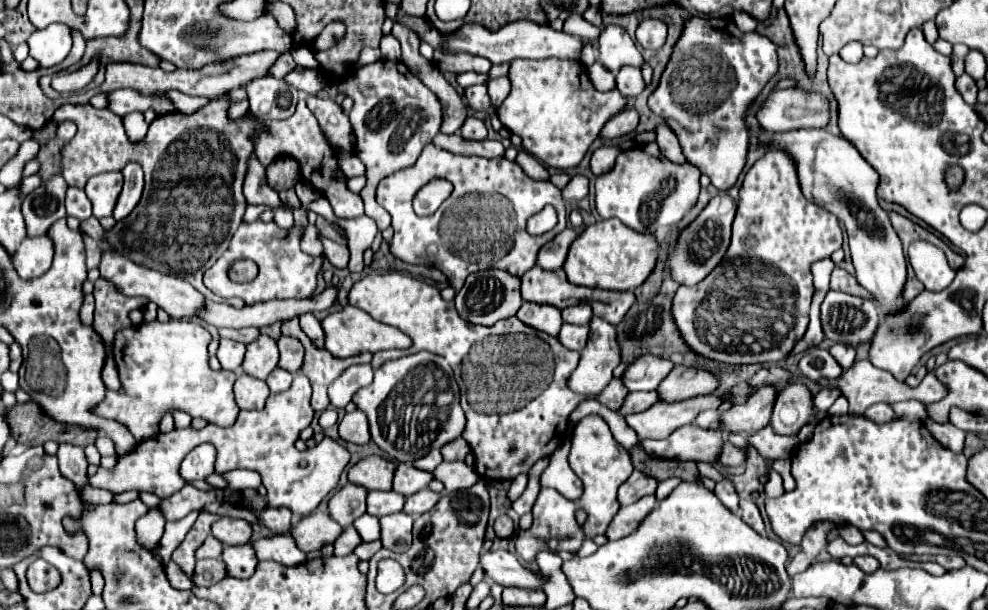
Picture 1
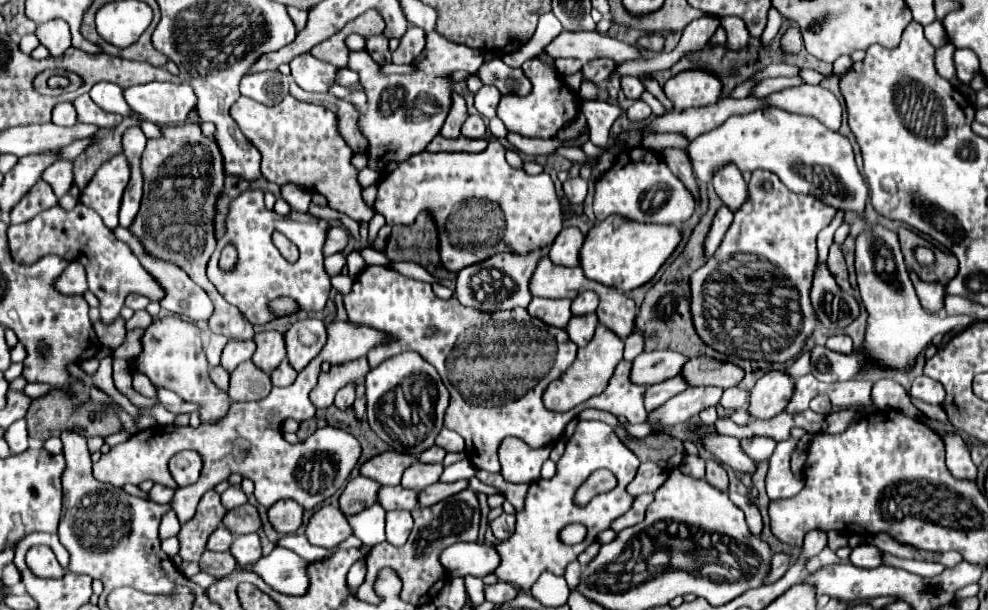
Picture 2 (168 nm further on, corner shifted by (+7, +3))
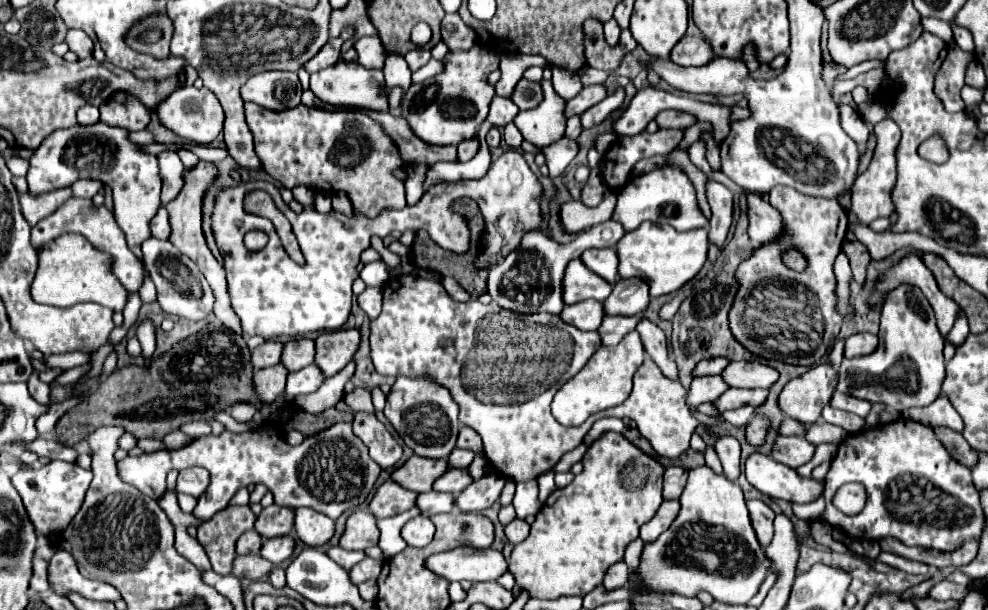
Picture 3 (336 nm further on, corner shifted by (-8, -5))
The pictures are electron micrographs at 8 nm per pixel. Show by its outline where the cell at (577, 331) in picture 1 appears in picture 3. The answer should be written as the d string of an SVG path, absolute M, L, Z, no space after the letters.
M604 316L604 324L598 328L602 336L602 344L612 346L618 344L628 332L636 328L642 316Z

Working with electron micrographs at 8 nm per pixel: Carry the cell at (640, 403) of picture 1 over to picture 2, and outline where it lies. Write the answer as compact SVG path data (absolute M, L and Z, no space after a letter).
M675 376L675 378L669 378L665 382L659 382L659 384L653 384L653 386L647 386L645 392L643 392L643 404L645 404L645 410L651 412L653 408L661 406L665 400L673 398L677 392L685 390L685 382L681 380L681 376Z

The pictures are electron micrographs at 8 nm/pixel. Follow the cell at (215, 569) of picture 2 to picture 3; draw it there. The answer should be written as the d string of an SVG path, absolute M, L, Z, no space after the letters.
M238 556L232 574L236 578L248 578L248 580L262 580L270 574L274 564L270 560L264 560L262 556Z

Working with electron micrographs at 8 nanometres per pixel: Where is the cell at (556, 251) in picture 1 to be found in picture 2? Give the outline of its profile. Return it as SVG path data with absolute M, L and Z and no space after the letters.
M565 226L549 248L549 258L557 266L577 266L577 250L585 236L575 226Z

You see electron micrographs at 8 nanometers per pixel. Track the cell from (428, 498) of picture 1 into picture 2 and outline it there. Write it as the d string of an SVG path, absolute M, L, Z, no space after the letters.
M459 480L459 482L453 482L453 484L443 484L443 482L431 484L431 486L427 486L425 490L419 492L419 506L437 504L437 502L445 500L447 496L461 492L463 488L467 488L467 480Z

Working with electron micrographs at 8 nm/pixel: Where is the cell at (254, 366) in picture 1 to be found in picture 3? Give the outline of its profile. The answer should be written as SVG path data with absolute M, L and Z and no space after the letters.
M292 338L284 344L282 364L290 372L294 372L294 370L302 370L314 364L314 356L316 356L316 348L314 348L312 338Z

